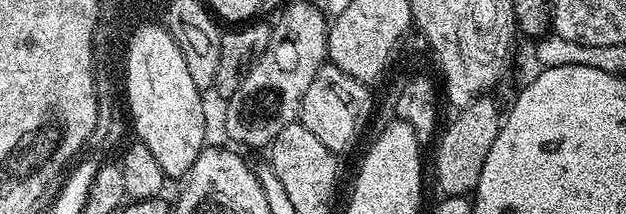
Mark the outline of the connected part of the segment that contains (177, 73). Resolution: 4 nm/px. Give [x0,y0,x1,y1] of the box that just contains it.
[125,24,208,179]

